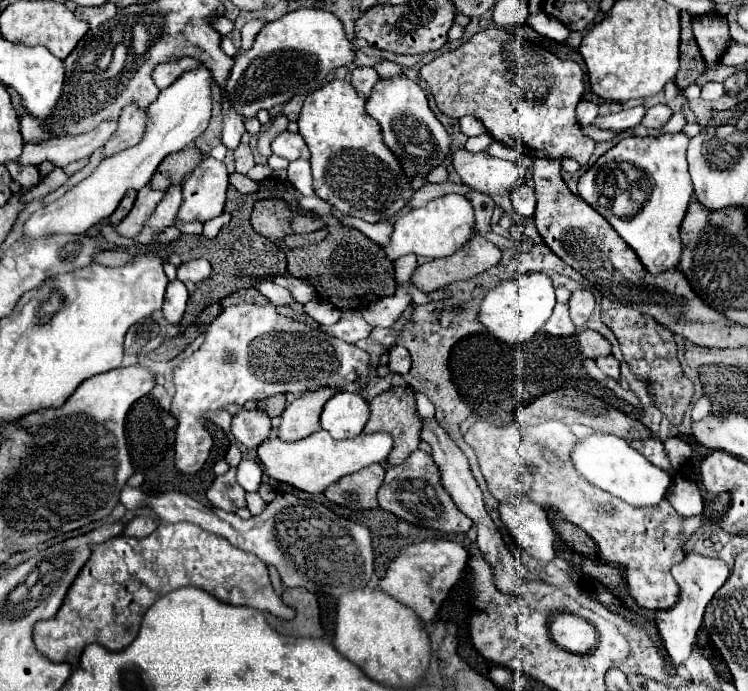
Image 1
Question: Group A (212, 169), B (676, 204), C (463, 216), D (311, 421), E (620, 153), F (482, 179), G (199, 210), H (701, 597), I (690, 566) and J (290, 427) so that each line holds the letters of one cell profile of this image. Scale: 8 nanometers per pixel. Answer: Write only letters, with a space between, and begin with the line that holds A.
A G
B E
C
D J
F
H I

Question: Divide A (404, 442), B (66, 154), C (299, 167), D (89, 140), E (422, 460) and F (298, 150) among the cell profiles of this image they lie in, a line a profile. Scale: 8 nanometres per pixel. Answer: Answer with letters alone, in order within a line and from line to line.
A
B D
C
E
F

